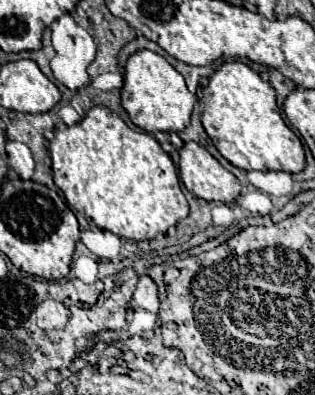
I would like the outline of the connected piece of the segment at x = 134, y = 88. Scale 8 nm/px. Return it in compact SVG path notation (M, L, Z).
M140 50L128 58L124 68L122 106L138 128L146 132L180 132L190 124L194 102L196 96L186 88L182 74L176 72L162 56L150 50Z

